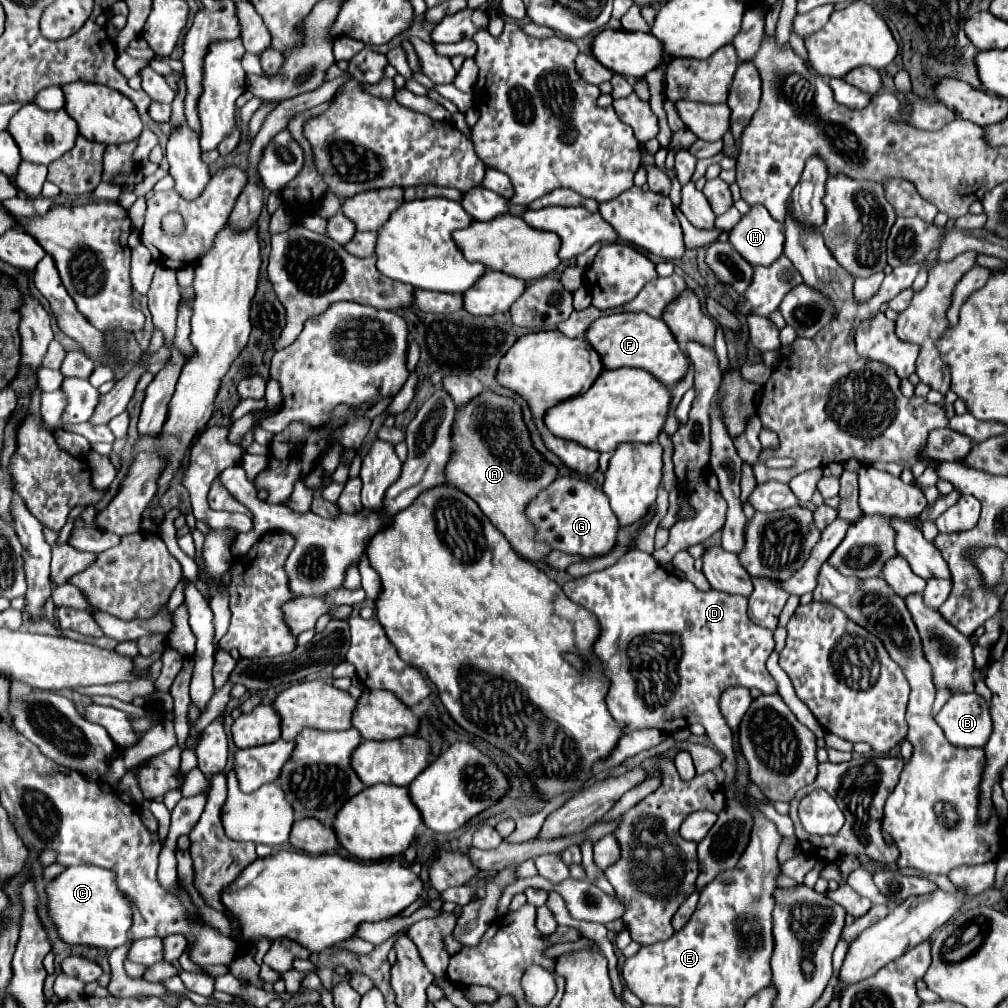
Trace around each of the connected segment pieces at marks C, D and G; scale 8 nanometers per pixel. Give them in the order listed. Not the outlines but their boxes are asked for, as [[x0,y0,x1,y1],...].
[[46,866,132,950],[562,550,776,786],[528,478,618,556]]

